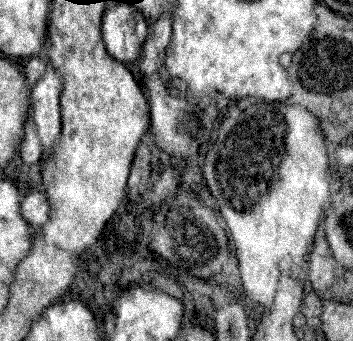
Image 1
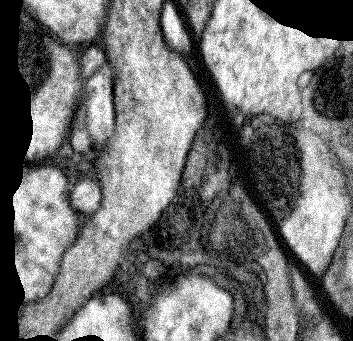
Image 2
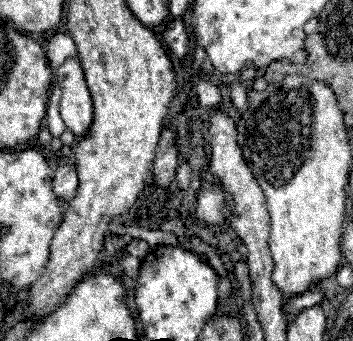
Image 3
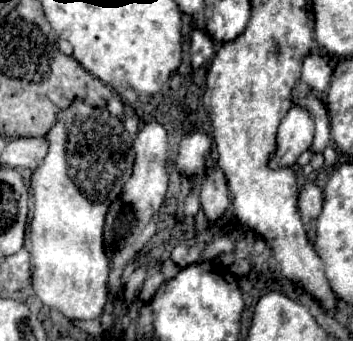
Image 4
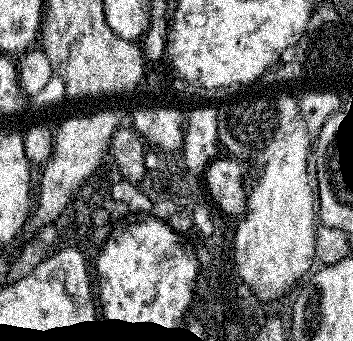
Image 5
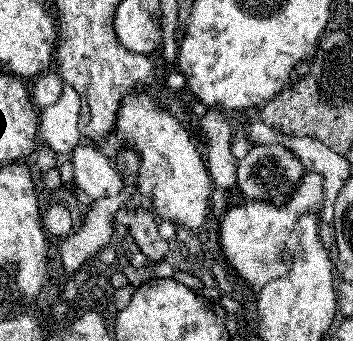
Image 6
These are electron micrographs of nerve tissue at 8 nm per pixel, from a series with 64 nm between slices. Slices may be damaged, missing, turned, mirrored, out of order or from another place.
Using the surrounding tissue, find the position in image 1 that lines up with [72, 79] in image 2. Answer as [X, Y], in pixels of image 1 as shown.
[16, 91]

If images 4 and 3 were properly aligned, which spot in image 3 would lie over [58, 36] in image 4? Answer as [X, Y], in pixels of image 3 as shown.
[316, 16]

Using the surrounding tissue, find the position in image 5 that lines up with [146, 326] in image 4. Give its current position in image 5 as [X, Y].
[198, 287]

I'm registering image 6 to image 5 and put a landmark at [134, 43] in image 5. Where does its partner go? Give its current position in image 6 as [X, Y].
[148, 60]

